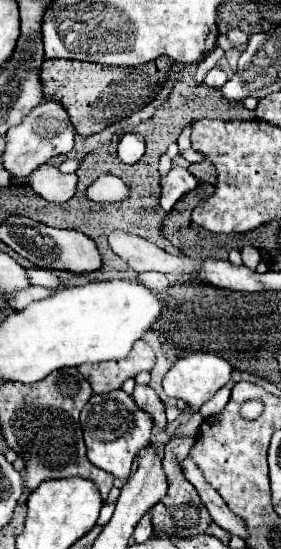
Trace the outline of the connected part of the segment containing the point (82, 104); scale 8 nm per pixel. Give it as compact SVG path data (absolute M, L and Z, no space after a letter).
M158 57L156 61L138 67L112 67L88 61L46 59L42 63L44 97L58 97L58 101L66 105L76 133L94 135L104 127L136 113L138 109L144 109L152 99L156 99L174 65L176 61L168 57Z

